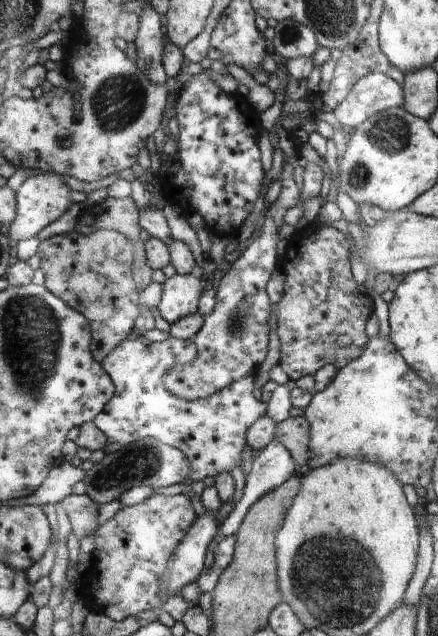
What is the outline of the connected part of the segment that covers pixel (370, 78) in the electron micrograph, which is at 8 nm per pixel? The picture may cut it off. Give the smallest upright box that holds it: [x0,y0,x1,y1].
[331,74,405,132]

